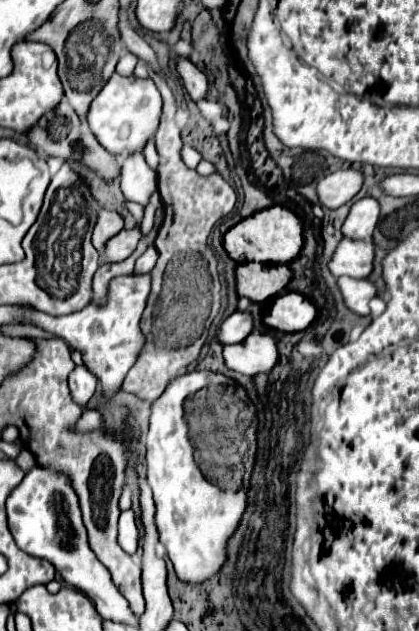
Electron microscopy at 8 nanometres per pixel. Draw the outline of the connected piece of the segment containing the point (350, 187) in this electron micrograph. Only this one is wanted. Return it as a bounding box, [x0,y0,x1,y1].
[318,168,364,208]

